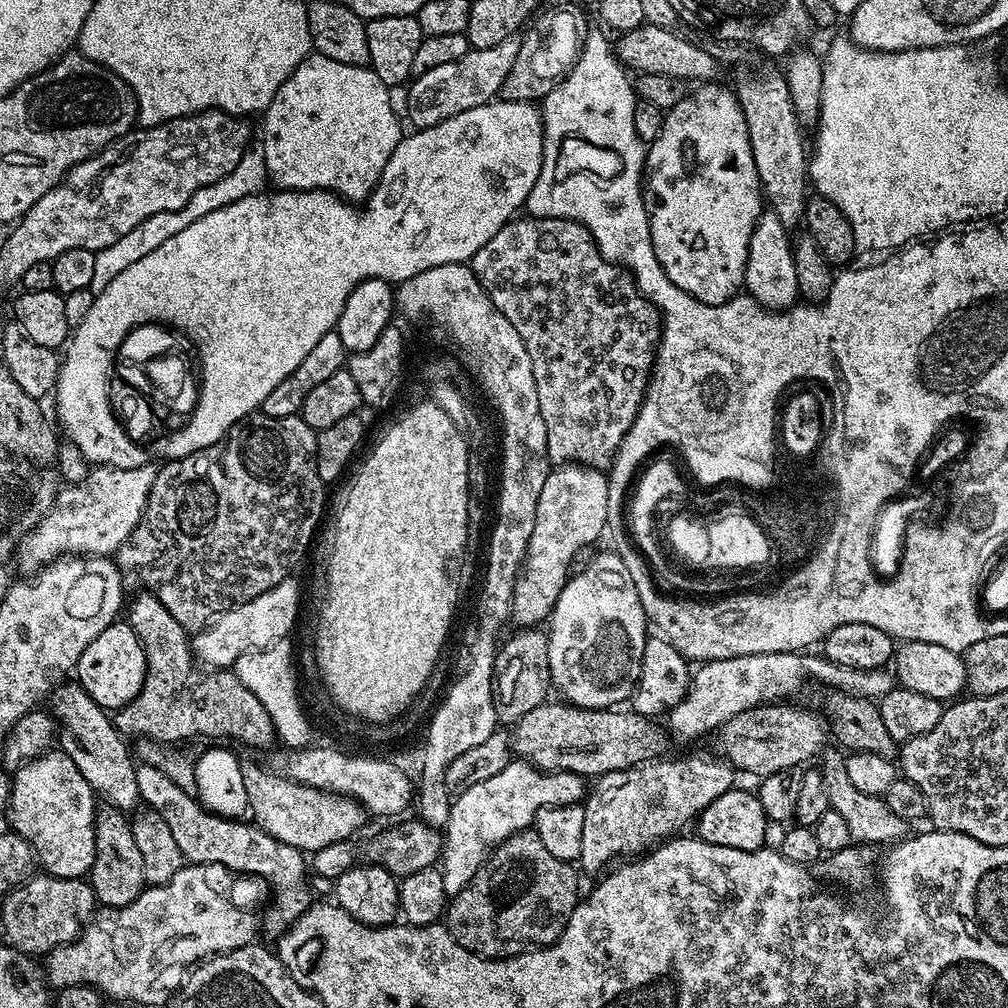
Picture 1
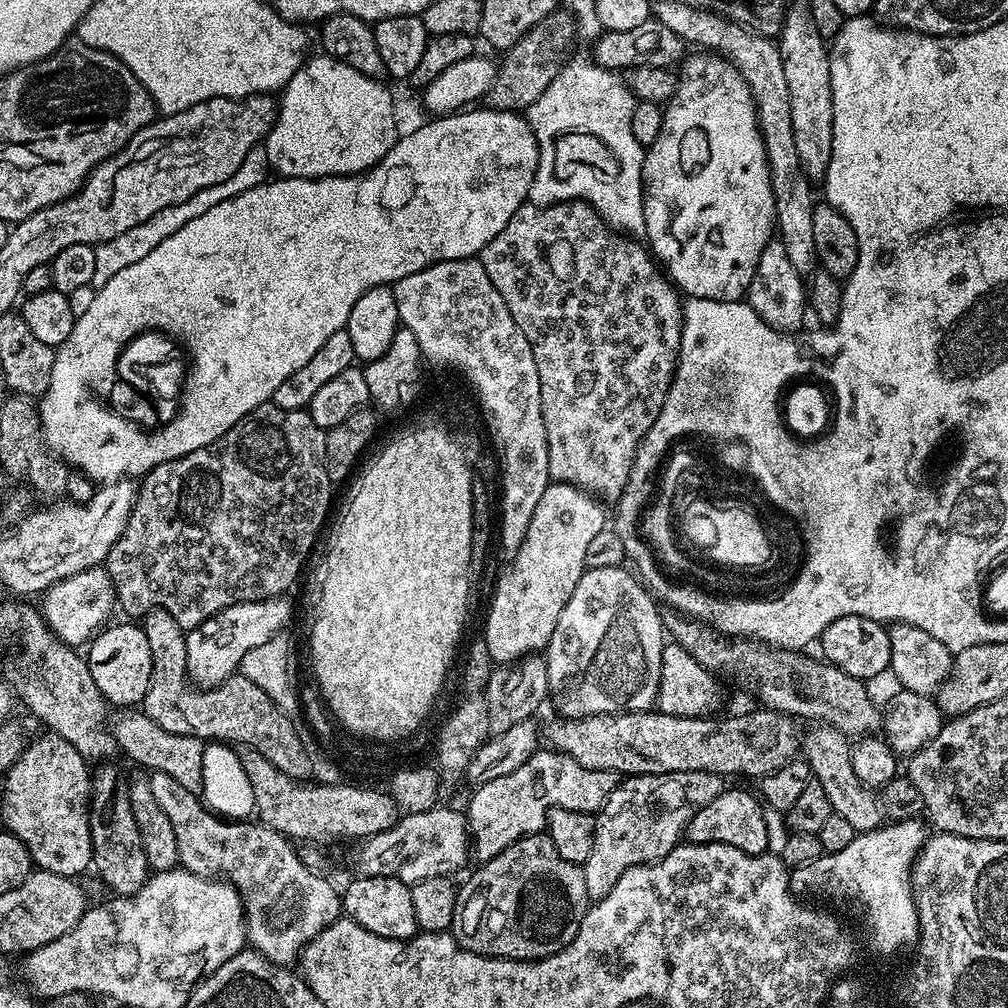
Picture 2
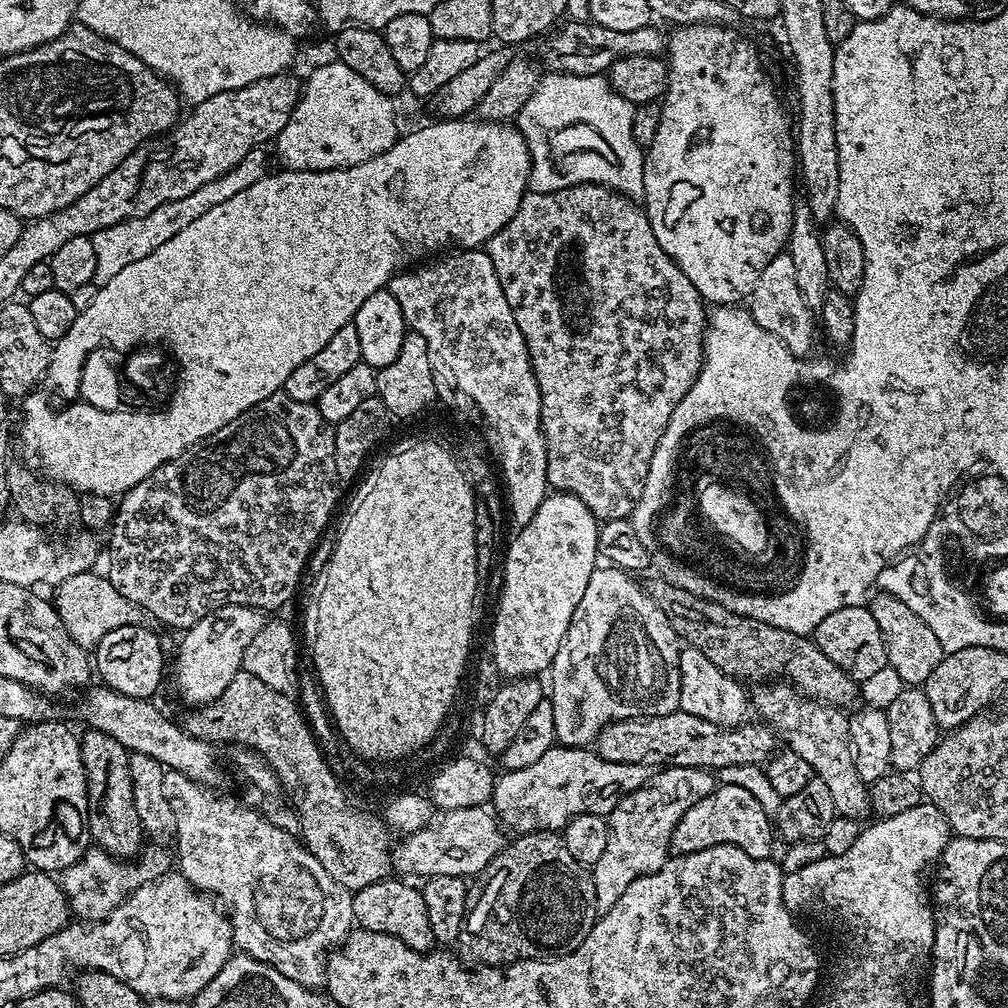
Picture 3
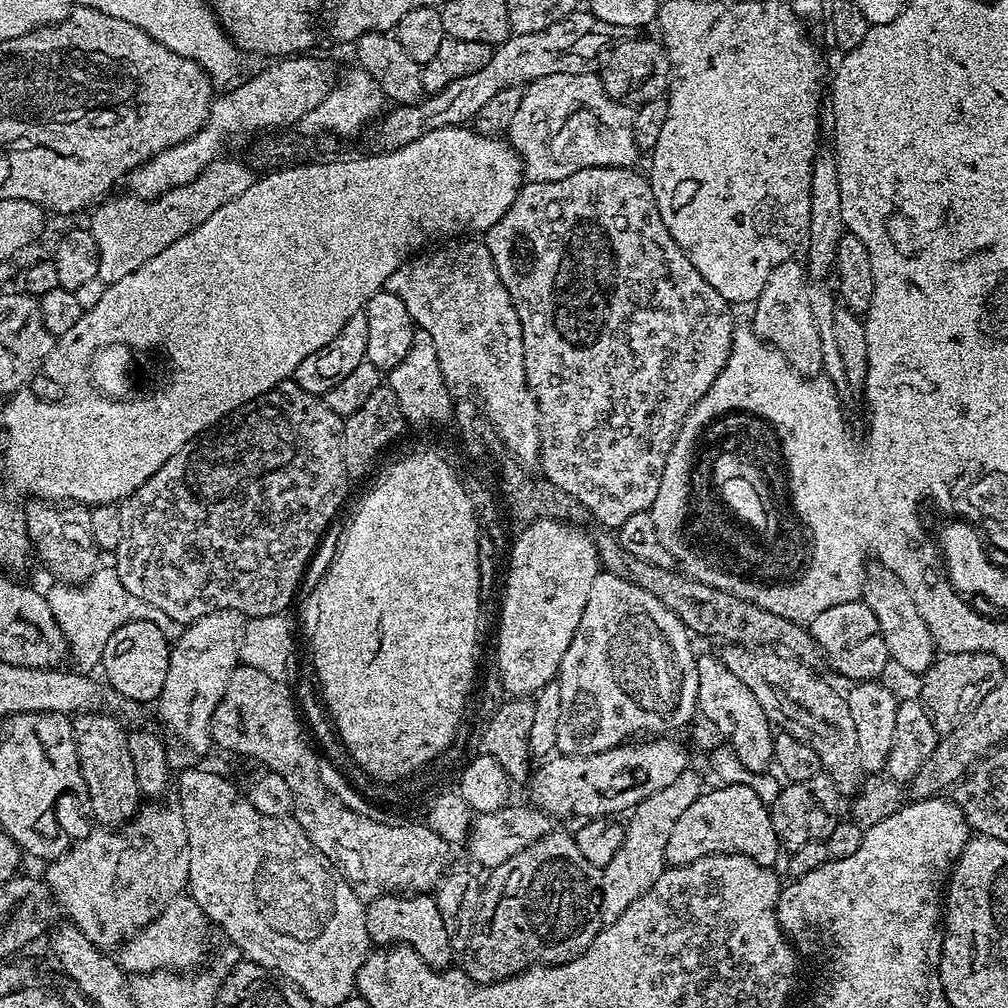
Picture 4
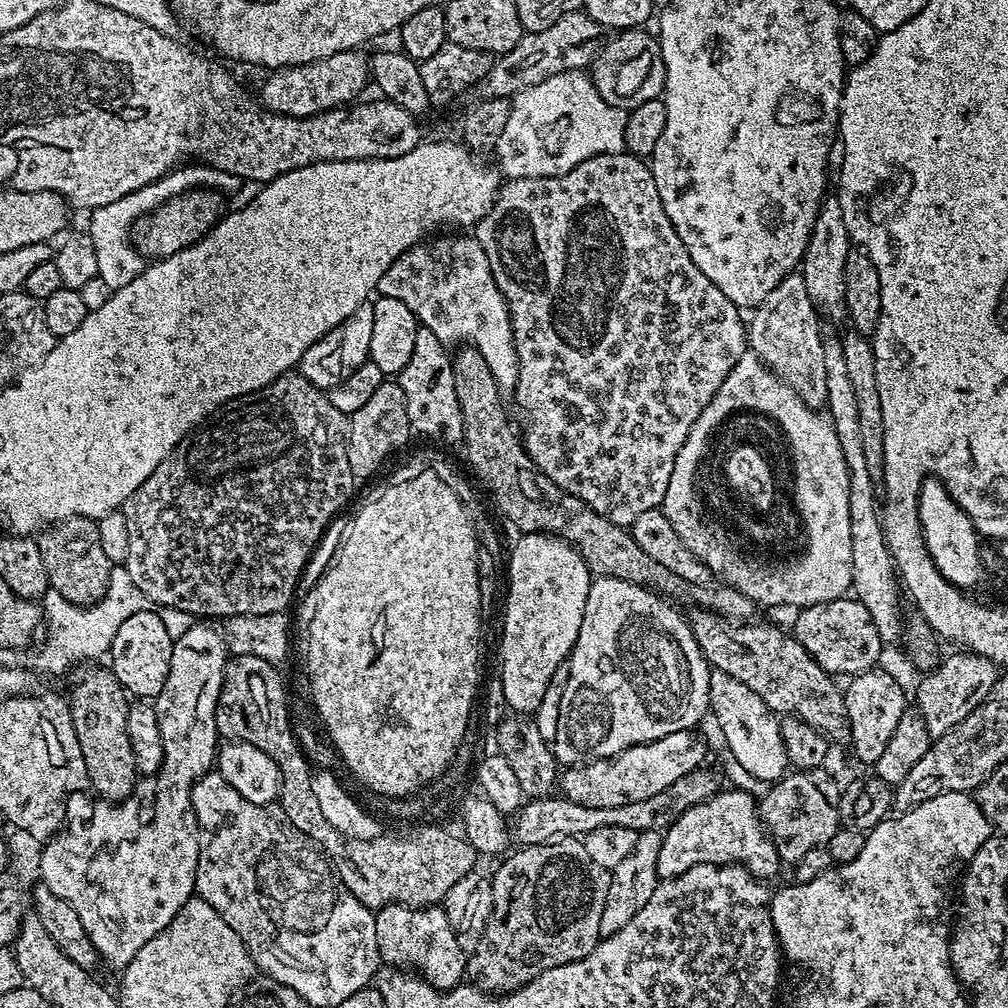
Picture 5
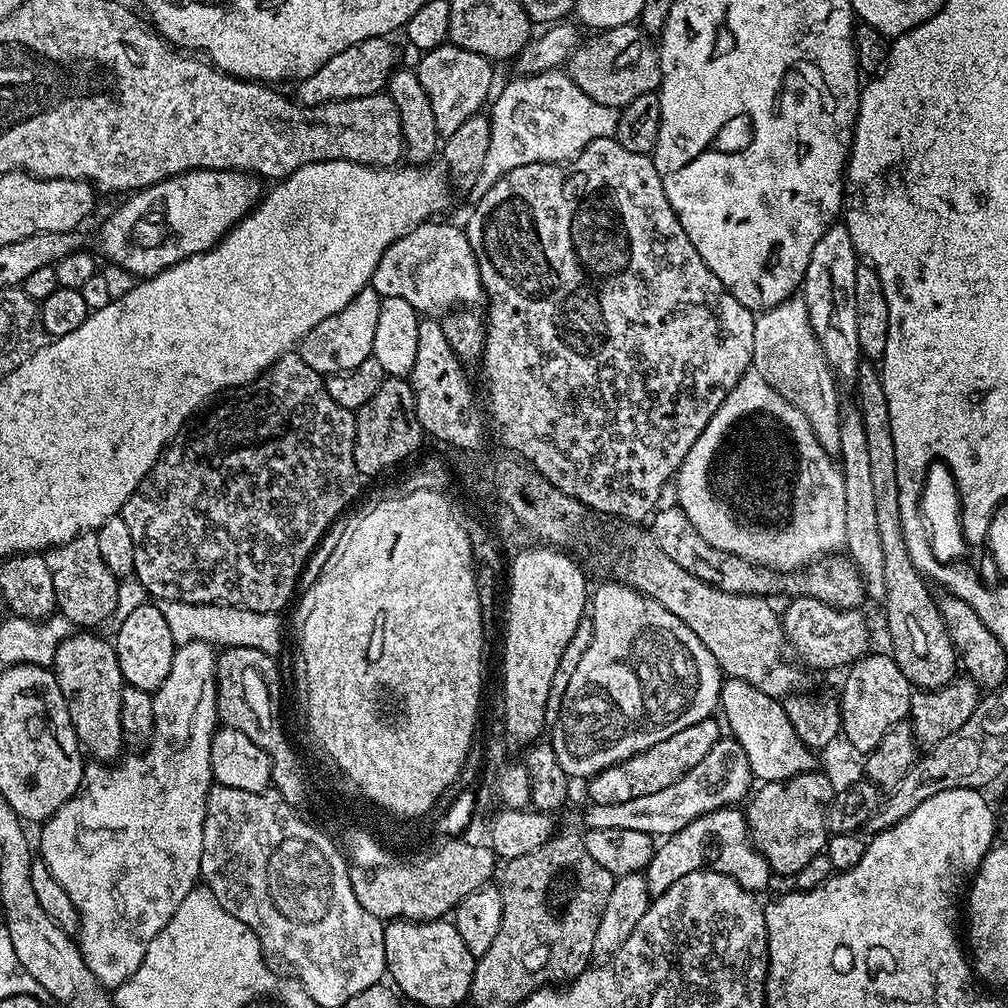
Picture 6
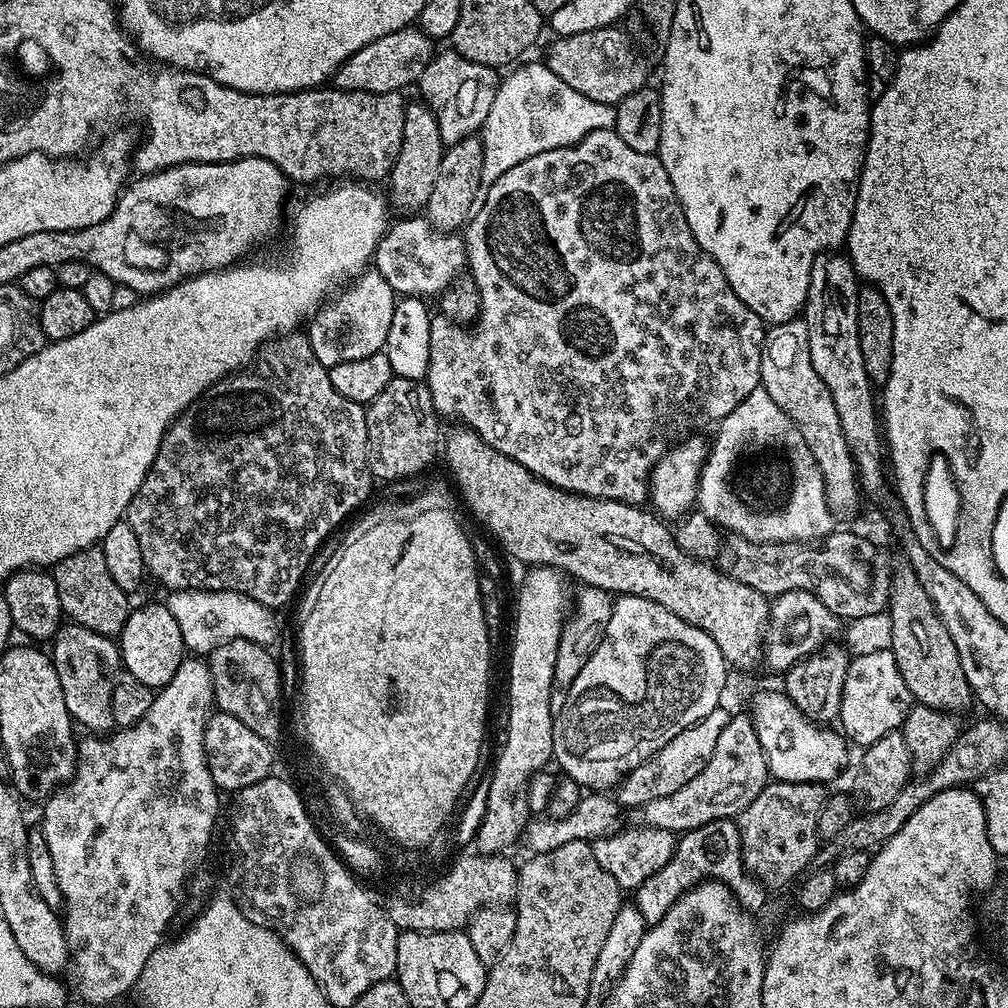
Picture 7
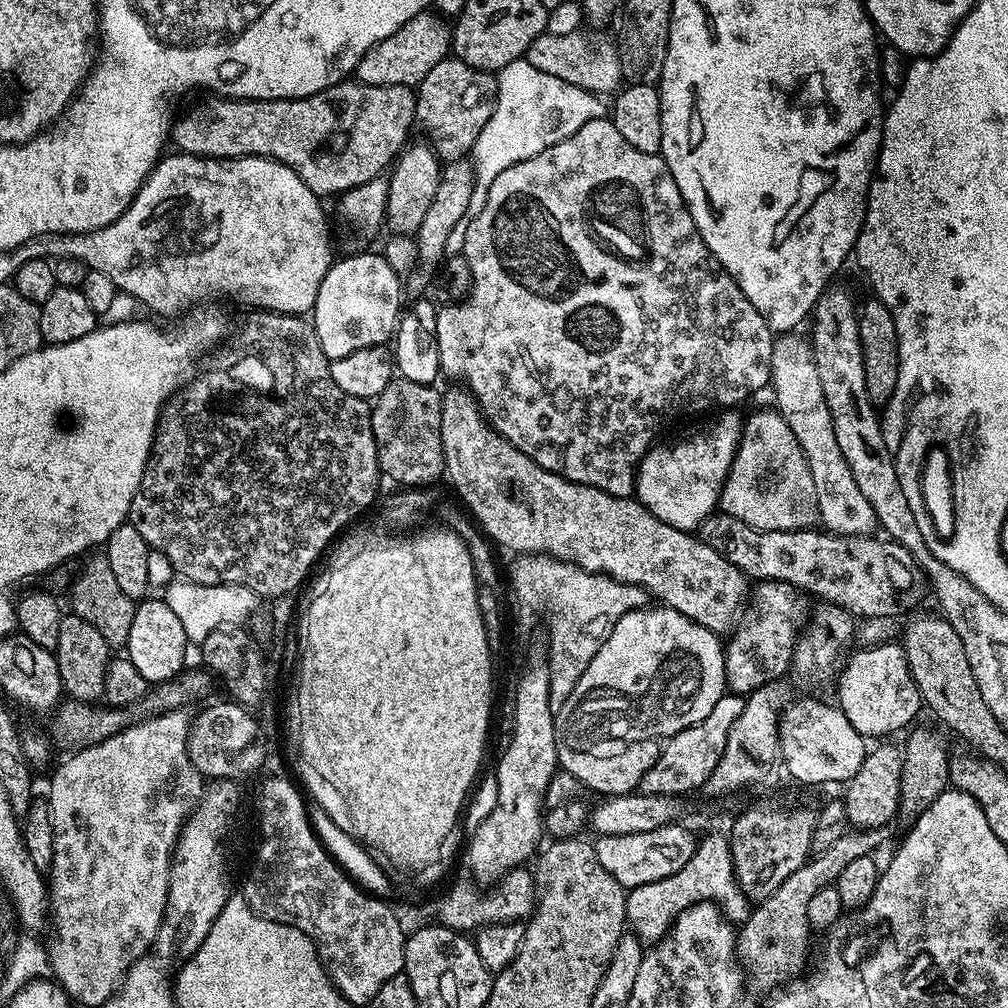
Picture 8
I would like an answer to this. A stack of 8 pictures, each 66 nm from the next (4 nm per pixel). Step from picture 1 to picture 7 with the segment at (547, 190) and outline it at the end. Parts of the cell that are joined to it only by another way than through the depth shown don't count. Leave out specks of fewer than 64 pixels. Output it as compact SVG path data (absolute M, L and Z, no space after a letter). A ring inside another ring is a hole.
M547 63L523 64L516 66L521 68L513 67L513 72L501 79L500 87L496 89L494 106L490 106L490 114L482 129L482 182L485 186L502 178L502 174L518 166L518 162L526 162L526 158L542 154L545 146L569 148L588 132L612 128L616 122L613 105L585 100L578 90L574 90L574 86L566 86L558 74L550 71Z

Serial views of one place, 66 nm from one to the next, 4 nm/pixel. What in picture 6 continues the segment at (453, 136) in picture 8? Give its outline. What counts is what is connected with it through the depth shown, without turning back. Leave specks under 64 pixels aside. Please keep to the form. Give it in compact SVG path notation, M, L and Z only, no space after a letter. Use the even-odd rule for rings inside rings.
M451 42L423 53L419 59L420 65L414 68L416 77L418 82L422 82L426 94L430 94L430 106L434 106L434 122L438 122L441 137L446 138L454 134L454 130L458 130L458 126L462 126L468 118L477 115L484 103L484 107L489 103L494 92L493 61L482 54L462 50L462 46Z

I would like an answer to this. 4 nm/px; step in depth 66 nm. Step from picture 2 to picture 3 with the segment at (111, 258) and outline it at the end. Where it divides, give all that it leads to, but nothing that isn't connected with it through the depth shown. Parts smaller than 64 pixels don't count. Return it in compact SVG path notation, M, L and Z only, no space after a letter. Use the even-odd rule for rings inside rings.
M263 147L254 149L246 154L243 162L234 166L234 170L222 174L222 178L214 178L214 182L206 182L206 186L198 186L198 190L194 190L194 194L186 194L186 198L167 200L165 204L158 206L158 210L150 210L150 214L98 229L92 236L94 255L98 258L98 266L94 270L95 283L102 285L110 282L110 278L114 278L114 274L119 274L125 266L138 262L138 258L146 258L146 254L154 254L154 250L158 250L162 242L170 242L170 238L190 226L194 218L202 218L206 210L226 202L226 198L234 198L234 194L246 190L246 186L254 186L254 182L258 182L266 174L264 151Z

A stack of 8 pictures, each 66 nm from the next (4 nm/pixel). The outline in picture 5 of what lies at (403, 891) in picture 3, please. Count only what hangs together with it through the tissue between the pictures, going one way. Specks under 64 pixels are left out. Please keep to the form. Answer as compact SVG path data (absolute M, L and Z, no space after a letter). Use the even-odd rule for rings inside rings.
M387 904L375 913L375 918L378 950L385 965L415 970L421 980L441 990L454 988L465 979L466 953L458 946L454 930L450 930L443 907L408 908L404 904Z

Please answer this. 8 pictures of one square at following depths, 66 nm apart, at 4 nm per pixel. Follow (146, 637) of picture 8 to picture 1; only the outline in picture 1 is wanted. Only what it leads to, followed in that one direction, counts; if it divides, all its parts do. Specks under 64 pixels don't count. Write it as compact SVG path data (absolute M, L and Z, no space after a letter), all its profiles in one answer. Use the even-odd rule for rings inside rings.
M117 622L106 626L106 630L102 630L102 634L82 650L74 675L80 687L94 698L94 702L98 702L100 708L115 710L127 706L142 690L145 670L144 651L139 638L126 622Z

